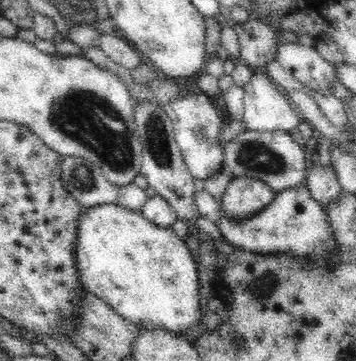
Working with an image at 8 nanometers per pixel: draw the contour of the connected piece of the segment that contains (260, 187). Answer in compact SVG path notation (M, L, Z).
M235 177L221 197L220 203L225 217L231 223L241 223L262 212L276 194L261 180Z

